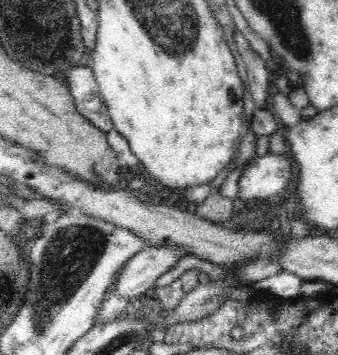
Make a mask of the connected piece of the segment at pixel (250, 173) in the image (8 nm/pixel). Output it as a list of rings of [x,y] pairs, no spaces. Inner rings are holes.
[[[268,152],[247,163],[238,181],[237,198],[246,206],[253,200],[265,200],[284,192],[292,178],[292,157]]]

